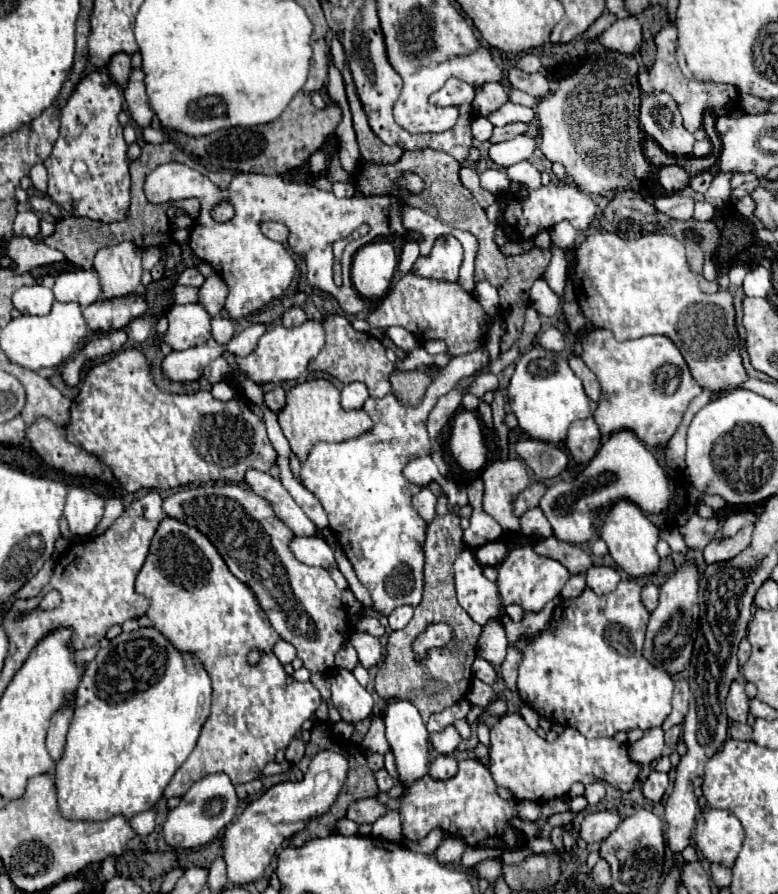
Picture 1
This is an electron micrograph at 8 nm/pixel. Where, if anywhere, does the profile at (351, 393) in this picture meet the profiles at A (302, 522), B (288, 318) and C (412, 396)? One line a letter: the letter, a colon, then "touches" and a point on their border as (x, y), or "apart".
A: apart
B: apart
C: apart

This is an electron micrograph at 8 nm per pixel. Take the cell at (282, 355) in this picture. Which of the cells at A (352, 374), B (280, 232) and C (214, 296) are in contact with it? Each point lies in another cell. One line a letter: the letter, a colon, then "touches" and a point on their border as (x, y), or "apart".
A: touches (321, 348)
B: apart
C: apart

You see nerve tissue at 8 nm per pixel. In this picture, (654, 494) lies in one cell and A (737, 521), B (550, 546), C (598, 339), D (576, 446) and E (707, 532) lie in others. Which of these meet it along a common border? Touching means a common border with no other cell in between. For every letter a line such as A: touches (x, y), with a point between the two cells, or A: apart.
A: apart
B: touches (567, 541)
C: touches (635, 435)
D: touches (593, 456)
E: apart

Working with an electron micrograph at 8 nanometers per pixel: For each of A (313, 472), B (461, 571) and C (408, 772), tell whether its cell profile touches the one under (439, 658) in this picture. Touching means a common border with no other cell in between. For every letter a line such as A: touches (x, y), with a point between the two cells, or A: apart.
A: touches (423, 567)
B: touches (456, 591)
C: touches (411, 703)

